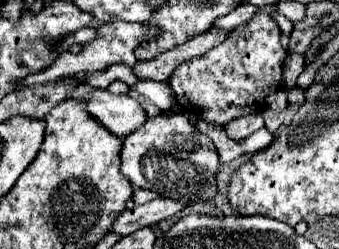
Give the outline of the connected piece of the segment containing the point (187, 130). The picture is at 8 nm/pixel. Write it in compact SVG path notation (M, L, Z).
M188 110L150 118L148 124L140 126L136 132L132 132L132 136L124 138L120 156L122 174L132 182L134 188L154 190L162 198L188 204L212 202L216 198L216 174L220 166L218 152L212 140L192 126Z

